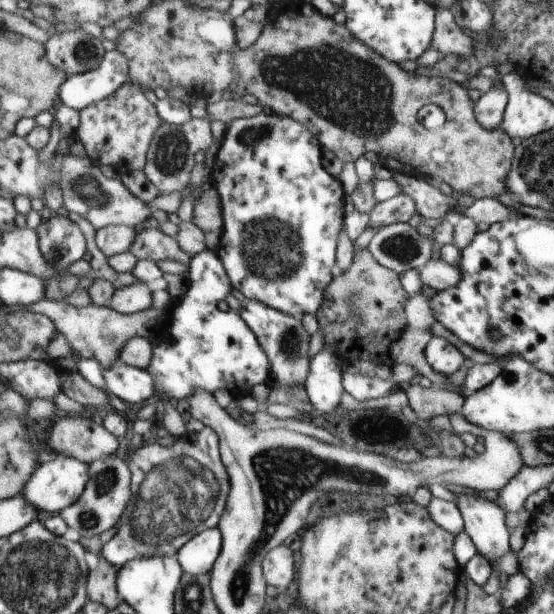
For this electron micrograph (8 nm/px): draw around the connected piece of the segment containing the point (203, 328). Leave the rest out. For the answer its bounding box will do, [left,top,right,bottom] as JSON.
[145,248,270,401]

